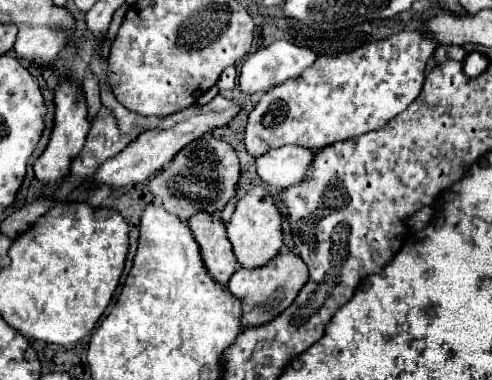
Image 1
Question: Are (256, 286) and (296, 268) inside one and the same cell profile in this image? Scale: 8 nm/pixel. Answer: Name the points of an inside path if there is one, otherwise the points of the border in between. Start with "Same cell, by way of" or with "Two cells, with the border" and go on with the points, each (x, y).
Same cell, by way of (276, 280)

